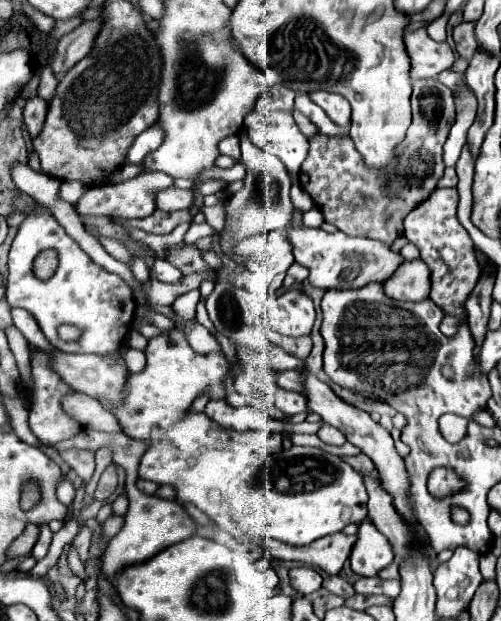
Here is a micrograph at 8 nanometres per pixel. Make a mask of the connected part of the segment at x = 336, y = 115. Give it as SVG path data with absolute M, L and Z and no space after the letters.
M316 92L314 100L334 124L338 126L350 124L350 102L344 96L332 92Z

